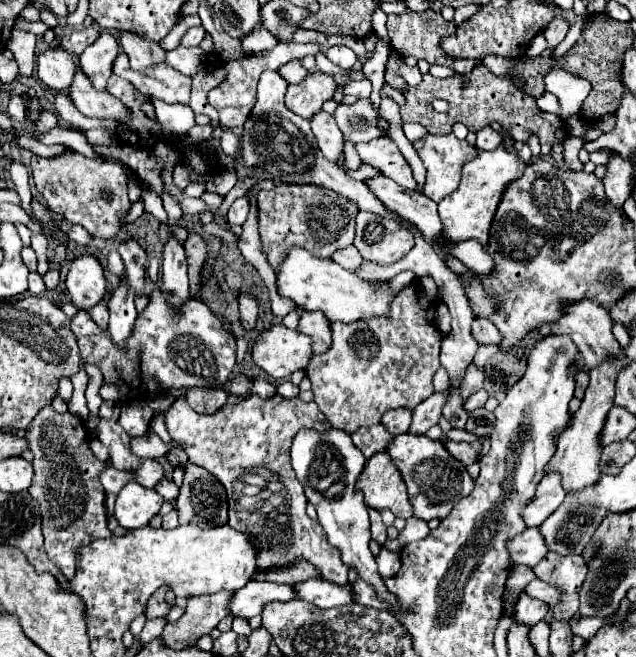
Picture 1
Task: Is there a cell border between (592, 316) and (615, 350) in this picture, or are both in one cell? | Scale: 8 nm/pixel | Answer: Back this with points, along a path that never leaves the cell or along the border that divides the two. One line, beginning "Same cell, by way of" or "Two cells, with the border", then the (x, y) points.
Same cell, by way of (598, 333)

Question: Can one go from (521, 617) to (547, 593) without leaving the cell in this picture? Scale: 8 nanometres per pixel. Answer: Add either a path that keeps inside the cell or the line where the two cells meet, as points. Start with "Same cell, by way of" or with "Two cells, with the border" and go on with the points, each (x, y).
Two cells, with the border (523, 593), (527, 594), (527, 596), (530, 596), (531, 598), (536, 598), (537, 600), (546, 602), (549, 606)

